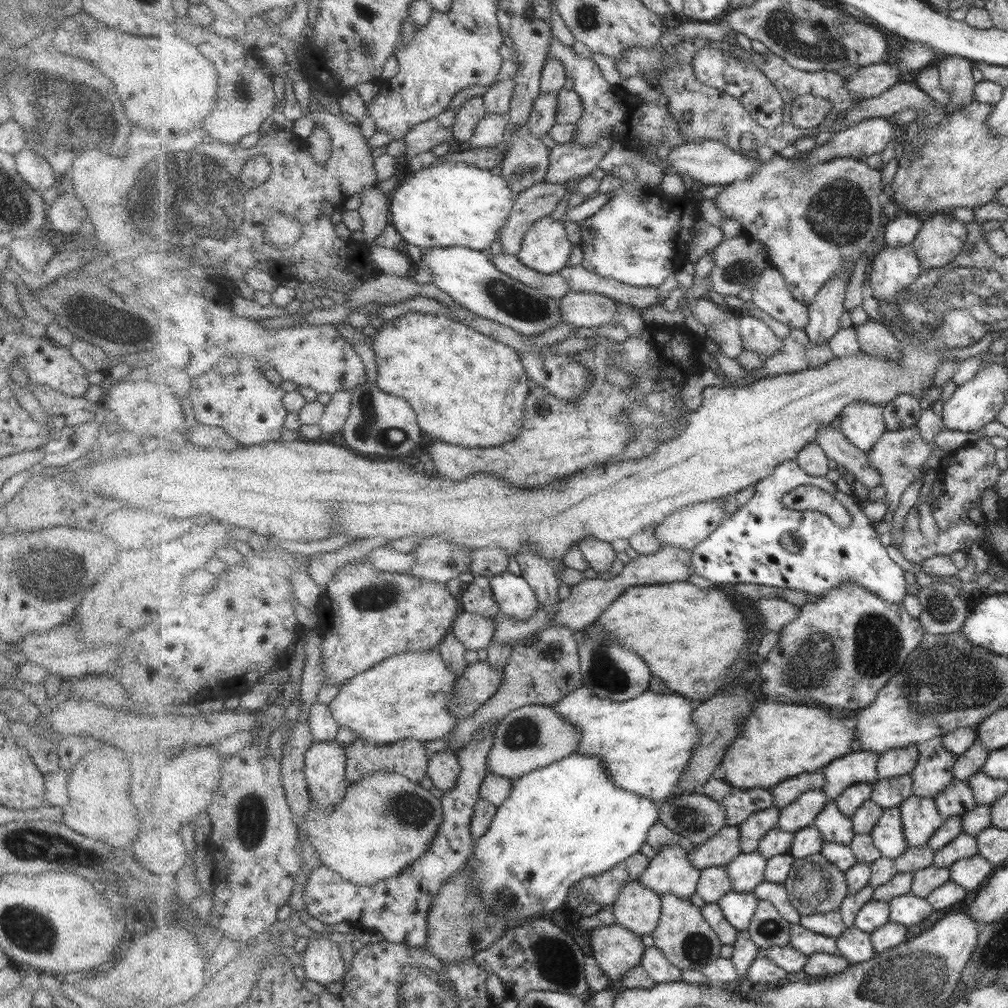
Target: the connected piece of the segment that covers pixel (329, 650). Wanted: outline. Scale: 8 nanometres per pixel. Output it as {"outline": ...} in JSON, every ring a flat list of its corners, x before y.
{"outline":[[368,557,340,568,325,586,318,615,321,624,316,627,324,640,321,670,325,676,325,687,345,685,351,678,378,666,382,660,405,651,437,649,451,632,459,615,459,602,445,584,422,580,406,573,381,572,370,563]]}

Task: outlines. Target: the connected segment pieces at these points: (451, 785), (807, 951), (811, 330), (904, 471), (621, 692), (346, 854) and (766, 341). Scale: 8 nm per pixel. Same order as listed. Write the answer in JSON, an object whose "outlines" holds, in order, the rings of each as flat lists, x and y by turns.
{"outlines":[[[437,752,430,757,429,778,443,793,453,790,458,784,462,766,458,755,453,752]],[[801,924,792,925,790,945,801,954,811,957,817,953,838,955,838,939,811,932]],[[833,275,810,304,809,327,804,331,813,344,828,343,842,330,841,316,845,312,847,286,849,284,843,277]],[[918,425,894,431,885,431,876,445,867,453,871,467,881,473,882,486,887,491,888,511,893,512,901,504,901,494,909,484,926,475,923,464,933,456,935,445,922,435]],[[599,620,588,624,579,633,579,637,584,687,592,689,592,692,600,698,612,698,617,702,636,698,649,690,649,682,653,674,647,662,637,652,627,650,625,646,621,646,621,643,612,639,612,634,604,629]],[[385,771,364,776,361,780,348,784,341,804,335,806,335,812,333,808,319,806,317,802,313,802,313,798,310,801,309,812,300,824,300,832,304,830,306,840,312,844,323,865,334,870,345,880,366,887,397,877,401,871,424,855,445,816,442,799,435,798,429,789,423,788,420,783,407,776]],[[744,315,740,320,746,350,761,353,767,358,781,350,783,340,777,338,763,320,750,315]]]}

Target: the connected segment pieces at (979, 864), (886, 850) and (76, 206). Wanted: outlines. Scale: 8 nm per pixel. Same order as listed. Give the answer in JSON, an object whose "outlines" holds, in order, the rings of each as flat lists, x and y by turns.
{"outlines":[[[976,854,966,859,961,859,950,868,951,881,961,885,963,890,975,890,981,886,981,882,987,880,989,872,993,869,992,864,984,857]],[[887,808,878,826,873,829,872,837,875,846,879,847,885,858,899,858,907,849,911,848,905,838,904,824,902,823,901,808]],[[73,193,57,196,56,200,47,206,46,214,53,230,70,235,77,234,83,219,89,218,87,209]]]}

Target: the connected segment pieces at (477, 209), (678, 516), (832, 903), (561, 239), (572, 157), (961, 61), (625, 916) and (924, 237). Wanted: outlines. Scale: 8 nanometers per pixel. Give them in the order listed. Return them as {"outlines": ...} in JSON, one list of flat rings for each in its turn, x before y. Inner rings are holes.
{"outlines":[[[440,162,399,175,400,184,391,193,391,224,404,240,420,248,464,246,488,251,507,225,518,200,509,181,469,163]],[[723,499,691,504,672,512,666,524,655,528,656,535,665,545,675,545,694,551,724,522,726,502]],[[822,852,807,858,796,859,783,884,788,890,792,905,801,913,801,916,839,911,845,897,849,895,846,873,837,868,837,865,829,862]],[[550,217,535,222,535,225,527,233,524,246,521,246,519,260,528,268,543,274,560,273,570,265,572,256,572,244,567,235,566,224,563,219,558,221,552,220]],[[601,137,592,145,582,145,581,143,555,144,550,154,550,167,545,183,561,184,593,174,605,154,613,148,613,141,607,137]],[[944,56,941,58,937,66,939,70,939,79,943,86,943,90,947,91,951,97,951,104,969,104,973,102,971,96,974,94,975,81,972,77,972,64,968,59,961,58,961,56]],[[639,880,628,882,614,904,617,923,639,936,652,932,660,923,662,913,661,894,645,888]],[[950,214,925,217,924,226,912,244,922,270,941,268,957,260,967,235,965,225]]]}

